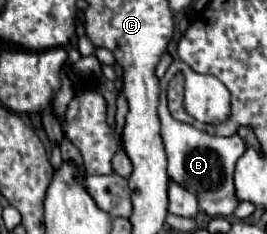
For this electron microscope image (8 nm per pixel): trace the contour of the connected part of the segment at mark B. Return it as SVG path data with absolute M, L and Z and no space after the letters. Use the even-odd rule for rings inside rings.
M174 60L166 72L166 76L160 80L160 104L158 104L158 116L160 116L160 136L166 148L166 156L168 156L168 178L172 182L182 184L184 188L192 188L196 190L198 196L198 204L200 210L204 210L208 216L222 216L228 218L232 216L234 208L238 206L238 198L234 192L234 166L240 160L240 156L246 150L246 144L242 142L240 136L232 136L232 138L220 138L220 136L208 136L206 132L190 126L190 124L182 124L178 120L174 120L168 112L166 106L166 88L170 78L178 72L184 70L182 62Z

